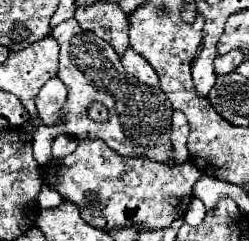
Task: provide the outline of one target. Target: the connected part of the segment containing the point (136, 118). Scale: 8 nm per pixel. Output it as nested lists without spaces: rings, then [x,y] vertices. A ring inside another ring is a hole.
[[[71,18],[71,20],[67,20],[67,22],[61,22],[55,30],[53,30],[53,34],[55,34],[55,40],[59,42],[59,46],[61,46],[61,56],[59,56],[59,78],[63,80],[63,84],[67,86],[67,90],[69,90],[69,96],[67,96],[67,102],[65,102],[65,106],[61,108],[61,116],[63,116],[63,124],[59,124],[59,126],[45,126],[45,122],[41,120],[41,118],[35,118],[35,130],[33,130],[33,157],[38,162],[39,165],[44,166],[47,165],[52,160],[51,154],[51,144],[53,144],[53,140],[57,138],[57,136],[61,136],[61,134],[67,134],[67,136],[73,136],[73,138],[77,138],[77,140],[81,140],[81,138],[89,138],[89,140],[103,140],[111,150],[115,150],[115,152],[119,152],[119,154],[127,154],[127,156],[135,156],[135,158],[151,158],[151,160],[157,160],[157,162],[163,162],[163,164],[169,164],[169,166],[173,166],[171,162],[169,162],[169,156],[171,156],[171,144],[169,144],[169,138],[171,138],[171,116],[173,116],[173,108],[171,108],[171,102],[167,100],[167,96],[161,92],[161,88],[147,88],[145,84],[139,84],[129,72],[125,72],[125,68],[123,68],[123,64],[121,64],[121,60],[119,60],[119,56],[115,54],[115,50],[105,42],[105,40],[99,40],[97,36],[93,36],[93,32],[83,32],[81,28],[79,28],[79,24],[75,24],[75,18]],[[91,100],[99,100],[99,102],[103,102],[105,106],[107,106],[107,110],[109,110],[109,120],[107,122],[103,122],[103,124],[95,124],[89,116],[87,116],[87,104],[91,104]]]

